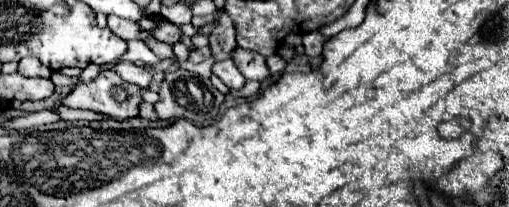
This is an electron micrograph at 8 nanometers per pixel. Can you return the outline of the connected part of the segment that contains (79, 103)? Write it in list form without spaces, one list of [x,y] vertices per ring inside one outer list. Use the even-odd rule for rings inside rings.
[[[106,71],[94,78],[92,82],[82,82],[76,84],[68,96],[62,98],[62,104],[68,108],[84,108],[84,110],[94,110],[100,114],[106,114],[116,120],[126,120],[126,118],[136,118],[138,116],[138,106],[142,102],[142,88],[136,84],[130,84],[122,80],[116,72]],[[110,84],[120,84],[126,88],[132,96],[126,102],[116,102],[110,96]]]

